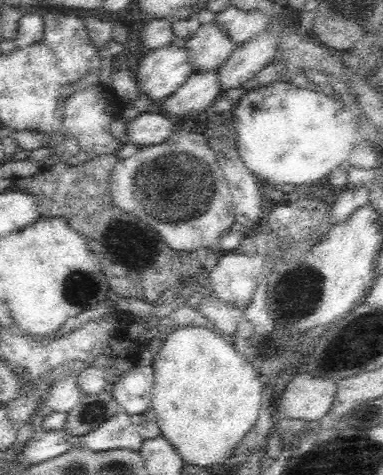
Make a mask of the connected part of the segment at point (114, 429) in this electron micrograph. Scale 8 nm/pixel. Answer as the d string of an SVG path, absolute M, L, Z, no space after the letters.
M121 411L115 413L113 417L104 421L97 429L86 433L80 437L80 445L77 448L83 448L92 452L107 452L110 449L130 449L131 451L138 451L143 443L143 438L137 434L133 422L130 420L130 415Z

